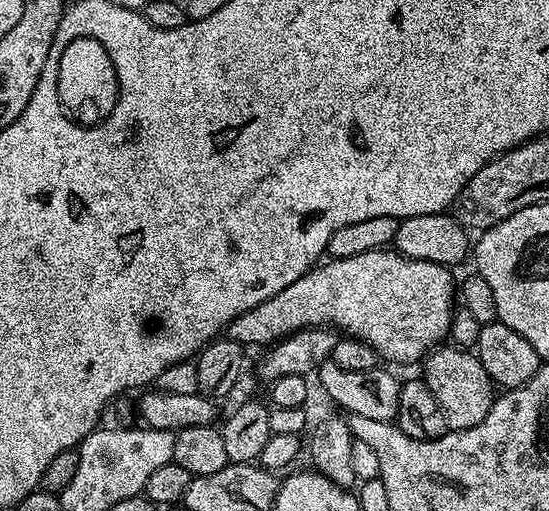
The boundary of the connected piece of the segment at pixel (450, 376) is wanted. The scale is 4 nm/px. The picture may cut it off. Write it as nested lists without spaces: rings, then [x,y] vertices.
[[[455,345],[437,346],[423,360],[423,367],[424,384],[430,389],[430,393],[434,393],[434,401],[438,401],[438,409],[442,409],[449,431],[470,429],[478,425],[478,421],[482,421],[486,413],[490,413],[494,398],[494,384],[486,369],[482,369],[480,358],[471,350]]]

